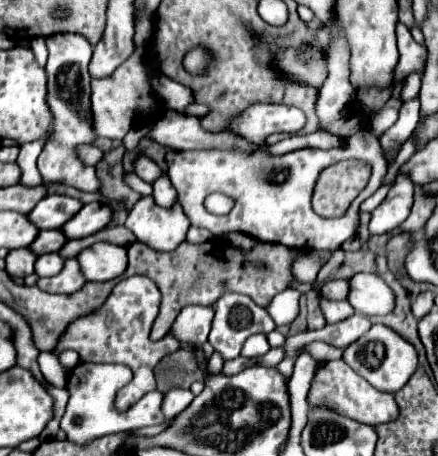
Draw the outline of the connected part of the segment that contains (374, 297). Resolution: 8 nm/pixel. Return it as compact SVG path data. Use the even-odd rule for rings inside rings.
M356 274L350 278L350 304L364 316L386 316L394 310L394 292L378 274Z

